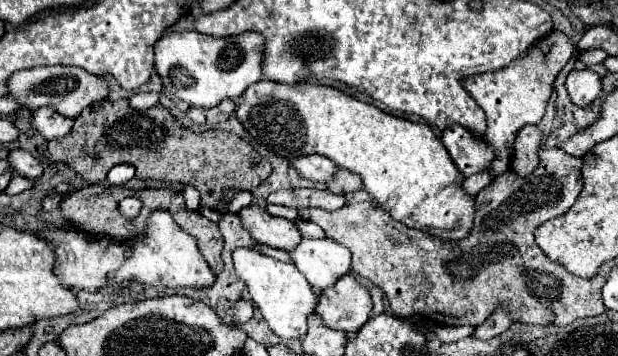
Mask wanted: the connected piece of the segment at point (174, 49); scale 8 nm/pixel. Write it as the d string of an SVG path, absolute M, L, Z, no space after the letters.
M199 32L165 34L161 40L155 42L155 72L161 78L163 90L169 92L171 96L187 102L189 106L213 108L221 100L239 98L245 88L249 88L251 84L263 78L263 68L261 68L263 66L263 44L265 44L265 38L255 32L243 32L243 34L227 36L227 38L211 38Z

